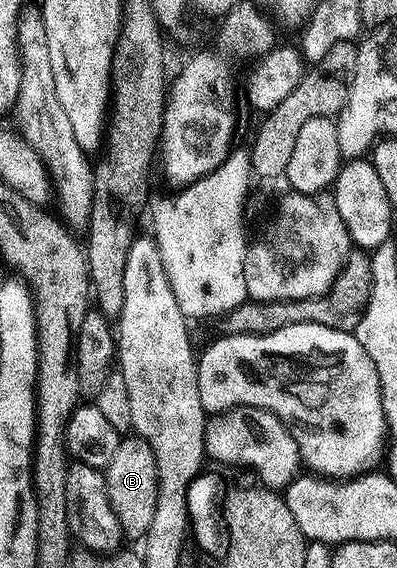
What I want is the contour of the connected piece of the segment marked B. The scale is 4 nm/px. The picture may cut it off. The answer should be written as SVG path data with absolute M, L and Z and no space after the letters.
M126 436L117 446L109 464L104 466L103 472L109 502L113 505L122 534L126 538L144 538L145 532L151 527L151 518L155 515L157 502L157 468L151 447L142 437Z

